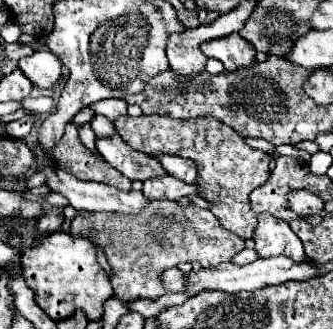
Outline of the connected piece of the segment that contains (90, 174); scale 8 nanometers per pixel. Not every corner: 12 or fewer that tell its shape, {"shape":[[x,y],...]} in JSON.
{"shape":[[65,127],[53,163],[81,181],[125,191],[131,181],[81,145],[79,127]]}

